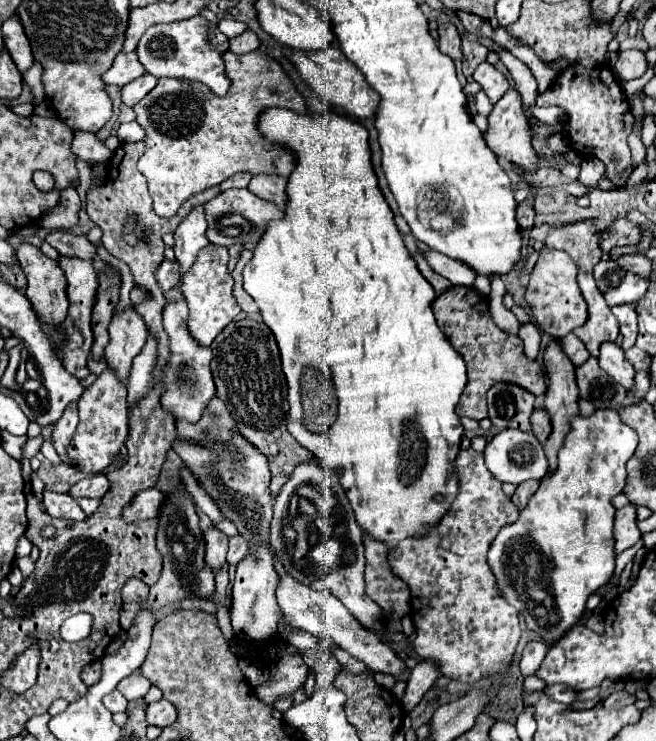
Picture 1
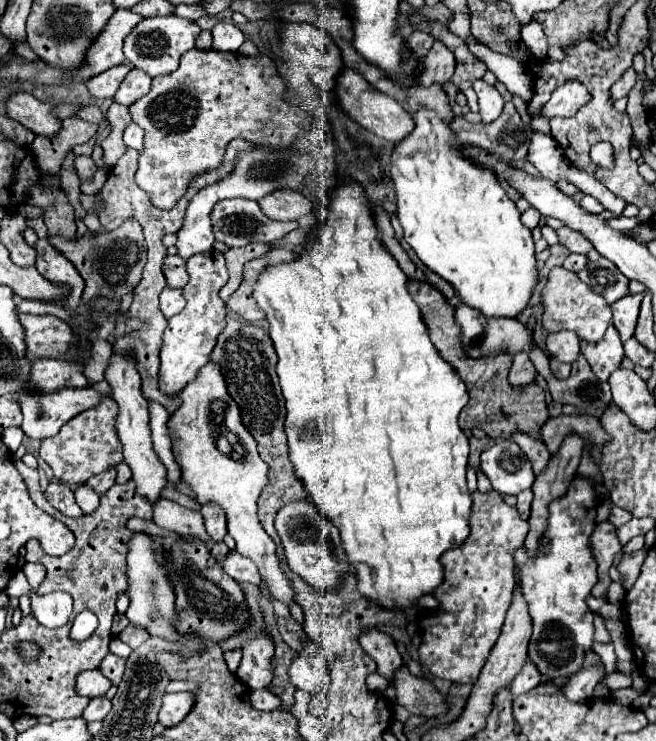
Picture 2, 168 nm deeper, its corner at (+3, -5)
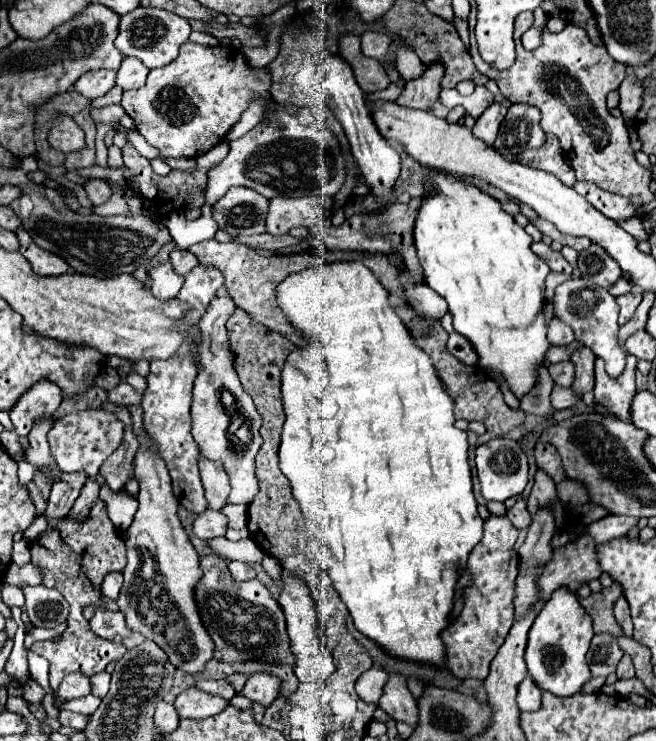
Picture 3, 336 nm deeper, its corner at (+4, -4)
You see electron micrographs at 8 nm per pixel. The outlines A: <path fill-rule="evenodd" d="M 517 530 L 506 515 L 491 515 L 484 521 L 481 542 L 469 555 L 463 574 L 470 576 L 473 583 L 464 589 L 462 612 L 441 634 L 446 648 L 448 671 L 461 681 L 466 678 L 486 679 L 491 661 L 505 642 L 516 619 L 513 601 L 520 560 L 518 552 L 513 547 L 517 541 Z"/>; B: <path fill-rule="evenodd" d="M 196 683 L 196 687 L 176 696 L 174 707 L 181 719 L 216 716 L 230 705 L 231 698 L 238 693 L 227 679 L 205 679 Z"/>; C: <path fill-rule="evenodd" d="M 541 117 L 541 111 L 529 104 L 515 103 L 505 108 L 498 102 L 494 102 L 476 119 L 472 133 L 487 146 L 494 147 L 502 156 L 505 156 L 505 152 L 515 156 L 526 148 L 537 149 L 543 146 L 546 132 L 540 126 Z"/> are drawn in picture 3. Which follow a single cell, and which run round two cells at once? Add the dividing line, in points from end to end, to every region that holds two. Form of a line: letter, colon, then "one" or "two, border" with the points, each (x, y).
A: one
B: two, border (196, 687), (225, 697), (229, 701)
C: two, border (508, 108), (499, 125), (493, 143), (494, 146)

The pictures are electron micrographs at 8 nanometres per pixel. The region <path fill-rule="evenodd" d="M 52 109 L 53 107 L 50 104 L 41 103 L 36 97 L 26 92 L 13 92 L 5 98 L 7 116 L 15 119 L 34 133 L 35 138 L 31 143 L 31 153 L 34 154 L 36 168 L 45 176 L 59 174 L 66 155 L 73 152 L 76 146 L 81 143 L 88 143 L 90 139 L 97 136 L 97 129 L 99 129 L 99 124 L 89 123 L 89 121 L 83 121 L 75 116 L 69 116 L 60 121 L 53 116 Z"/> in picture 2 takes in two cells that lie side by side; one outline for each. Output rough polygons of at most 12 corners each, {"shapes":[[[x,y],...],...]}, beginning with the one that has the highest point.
{"shapes":[[[26,92],[5,98],[8,117],[35,136],[61,128],[48,103]],[[69,116],[57,136],[35,136],[35,166],[59,174],[69,152],[97,136],[99,124]]]}

